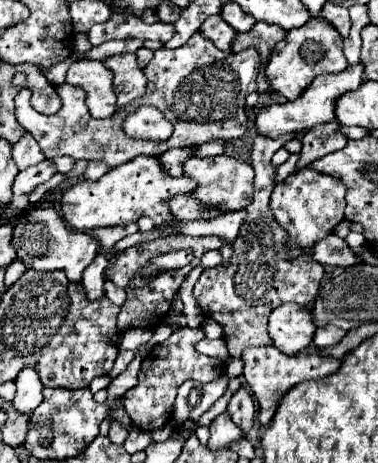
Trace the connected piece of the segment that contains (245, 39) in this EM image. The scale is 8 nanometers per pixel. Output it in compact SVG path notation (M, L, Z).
M256 23L248 33L238 33L236 41L232 43L232 51L242 51L248 45L256 45L262 53L262 65L268 59L268 51L272 47L276 47L278 41L282 41L286 37L286 31L282 27L276 25L268 25L268 23Z

